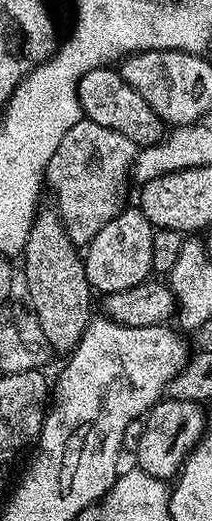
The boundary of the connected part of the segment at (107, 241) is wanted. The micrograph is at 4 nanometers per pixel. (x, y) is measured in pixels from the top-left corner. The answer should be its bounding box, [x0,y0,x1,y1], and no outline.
[82,208,156,296]

